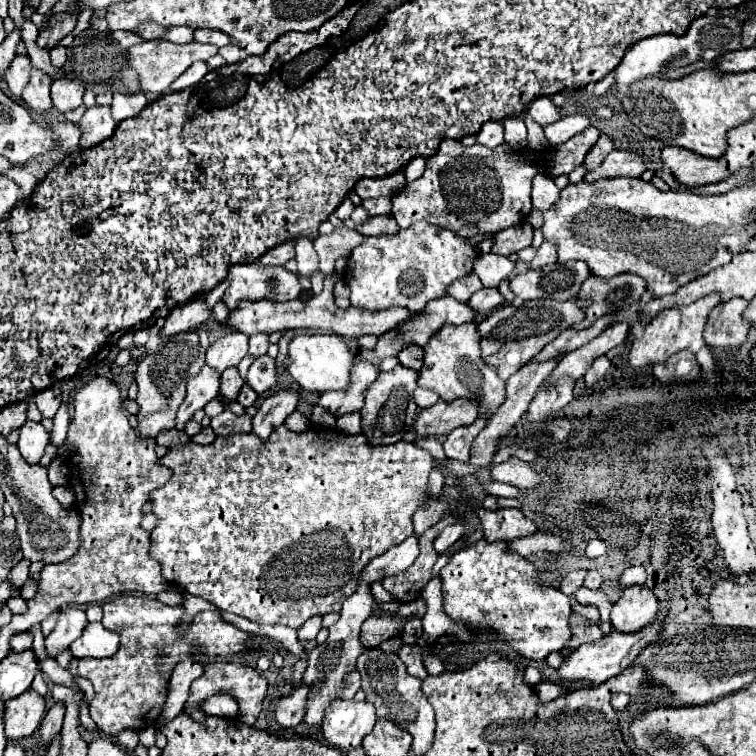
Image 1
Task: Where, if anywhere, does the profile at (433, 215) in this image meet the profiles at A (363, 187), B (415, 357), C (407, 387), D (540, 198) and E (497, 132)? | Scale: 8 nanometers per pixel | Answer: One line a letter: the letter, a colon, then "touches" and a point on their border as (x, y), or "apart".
A: touches (400, 191)
B: apart
C: apart
D: touches (531, 188)
E: touches (488, 147)

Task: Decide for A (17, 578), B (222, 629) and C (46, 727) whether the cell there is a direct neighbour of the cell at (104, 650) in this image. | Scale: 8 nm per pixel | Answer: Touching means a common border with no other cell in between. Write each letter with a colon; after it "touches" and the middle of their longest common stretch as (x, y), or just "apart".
A: apart
B: touches (118, 643)
C: apart

